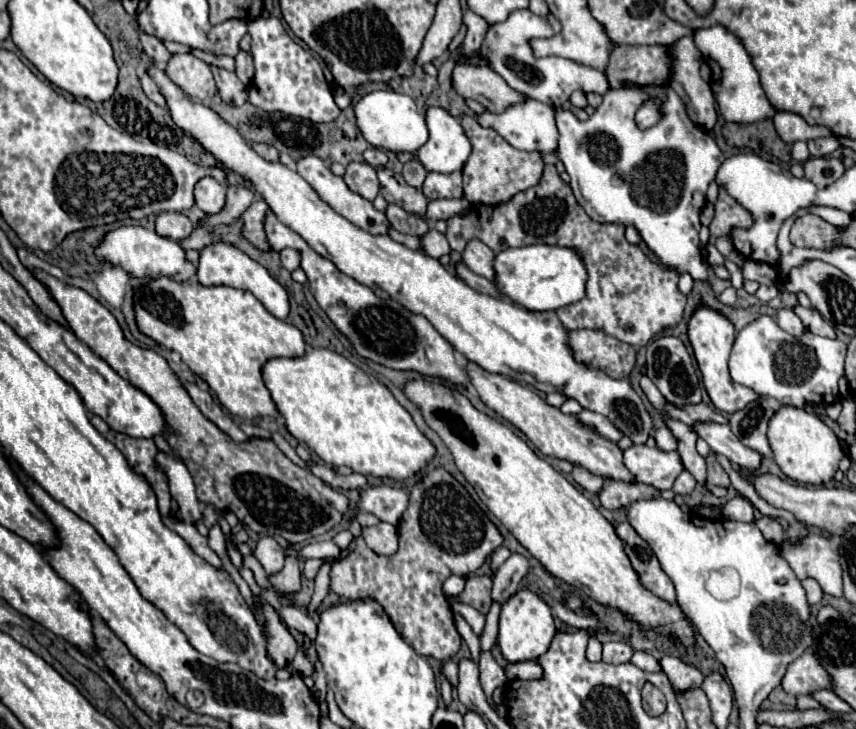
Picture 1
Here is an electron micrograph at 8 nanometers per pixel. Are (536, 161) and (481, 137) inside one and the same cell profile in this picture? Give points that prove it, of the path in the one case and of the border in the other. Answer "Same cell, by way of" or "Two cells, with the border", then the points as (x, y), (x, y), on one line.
Same cell, by way of (523, 155)

